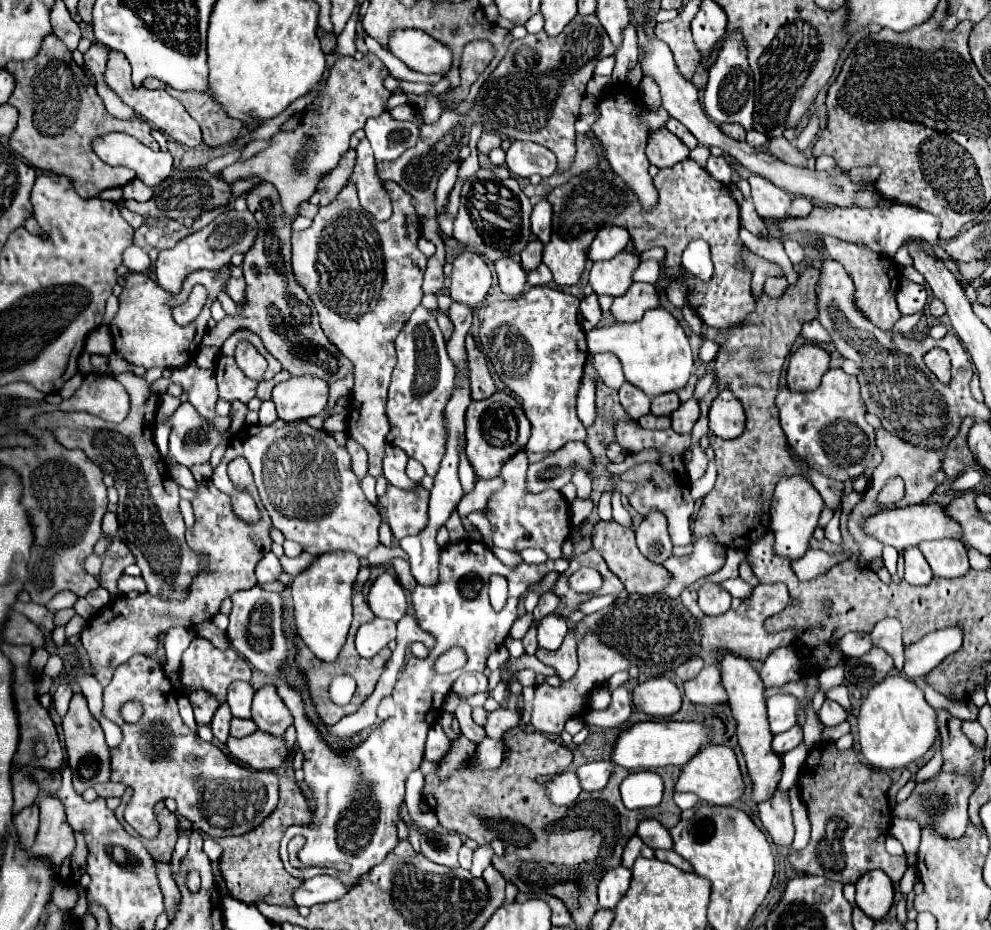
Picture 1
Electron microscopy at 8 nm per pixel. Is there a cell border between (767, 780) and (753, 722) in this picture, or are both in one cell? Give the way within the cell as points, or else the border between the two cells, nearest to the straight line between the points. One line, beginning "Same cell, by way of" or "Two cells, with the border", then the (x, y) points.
Same cell, by way of (764, 763)

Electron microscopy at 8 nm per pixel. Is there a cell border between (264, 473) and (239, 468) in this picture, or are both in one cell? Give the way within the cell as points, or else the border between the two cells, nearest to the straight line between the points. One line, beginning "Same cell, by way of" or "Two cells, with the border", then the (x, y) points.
Two cells, with the border (254, 499), (248, 492), (238, 489), (229, 478), (227, 466), (231, 460), (238, 457), (247, 459), (254, 474), (255, 486), (259, 490), (261, 501)

